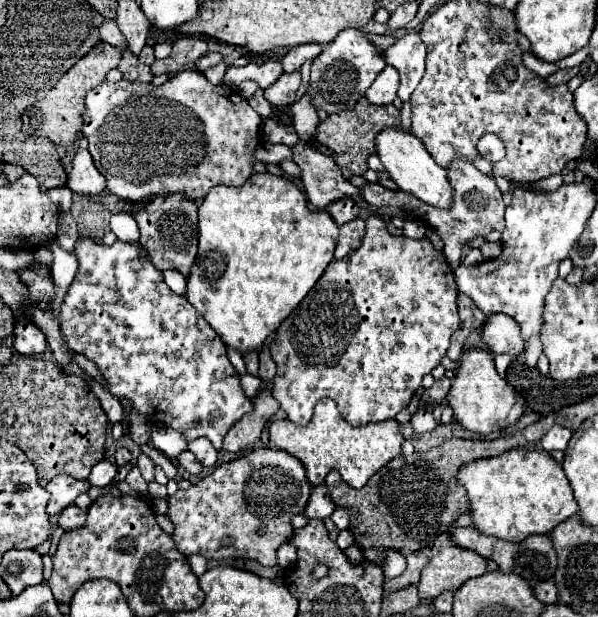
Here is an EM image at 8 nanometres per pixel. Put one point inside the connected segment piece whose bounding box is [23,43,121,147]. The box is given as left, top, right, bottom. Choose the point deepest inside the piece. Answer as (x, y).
(58, 117)

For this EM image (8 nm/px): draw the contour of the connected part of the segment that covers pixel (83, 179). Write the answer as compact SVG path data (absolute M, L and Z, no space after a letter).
M79 149L75 159L73 159L73 171L71 171L69 187L75 193L85 193L85 195L99 195L107 187L105 177L95 169L93 159L91 159L87 149Z

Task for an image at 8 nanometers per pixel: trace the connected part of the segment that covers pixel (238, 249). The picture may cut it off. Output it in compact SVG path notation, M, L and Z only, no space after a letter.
M253 173L251 179L247 179L247 183L243 183L243 187L213 187L205 195L205 201L199 207L199 255L197 255L197 261L193 263L191 273L187 277L187 301L191 305L195 305L195 309L207 319L207 323L211 323L211 327L219 333L223 343L237 347L241 353L259 349L265 343L265 339L279 327L279 323L313 289L317 279L325 273L327 265L333 261L333 251L335 251L335 245L337 245L337 237L339 237L339 225L335 221L331 221L329 211L325 211L325 209L313 209L311 211L307 207L303 189L293 179L279 177L279 175L273 175L273 173Z

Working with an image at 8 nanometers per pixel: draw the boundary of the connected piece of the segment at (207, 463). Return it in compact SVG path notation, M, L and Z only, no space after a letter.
M193 439L189 443L189 451L203 463L203 467L215 467L217 465L217 449L211 445L209 439Z

